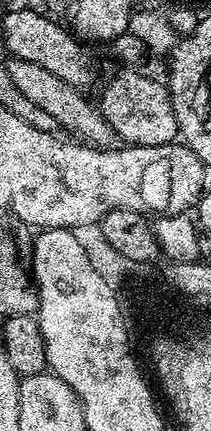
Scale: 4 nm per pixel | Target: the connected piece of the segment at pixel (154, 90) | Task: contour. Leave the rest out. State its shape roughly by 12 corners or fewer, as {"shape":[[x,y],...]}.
{"shape":[[126,67],[100,108],[126,145],[179,136],[170,91]]}

